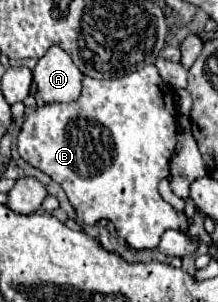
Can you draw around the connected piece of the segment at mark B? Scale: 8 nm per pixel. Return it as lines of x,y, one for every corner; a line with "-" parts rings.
148,65
122,79
98,81
84,77
82,93
70,103
50,103
32,111
18,135
18,153
32,167
50,175
66,191
78,219
86,225
94,225
100,219
108,219
116,225
118,235
134,249
156,249
160,235
166,229
188,229
186,213
176,211
158,193
158,183
168,175
170,157
178,143
176,129
176,105
174,95
158,75
156,65

